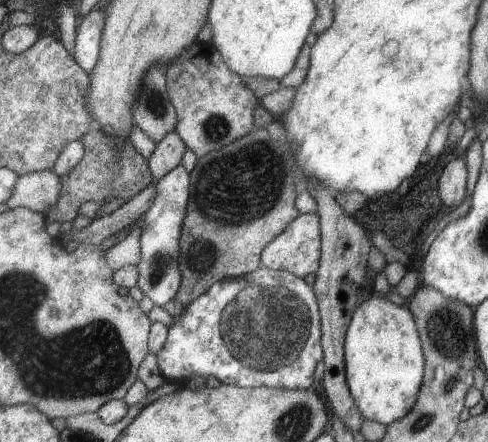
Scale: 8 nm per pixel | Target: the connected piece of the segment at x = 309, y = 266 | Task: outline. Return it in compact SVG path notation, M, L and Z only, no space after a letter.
M317 212L299 214L261 253L261 266L305 277L317 272L321 260L321 219Z

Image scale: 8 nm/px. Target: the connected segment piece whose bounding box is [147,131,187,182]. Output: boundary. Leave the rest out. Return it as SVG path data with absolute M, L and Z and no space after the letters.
M176 131L156 142L156 148L149 158L147 174L151 179L160 181L173 168L180 165L182 155L186 152L185 141Z

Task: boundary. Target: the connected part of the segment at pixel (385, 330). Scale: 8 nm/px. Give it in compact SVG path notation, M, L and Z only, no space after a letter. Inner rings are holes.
M376 296L359 305L345 334L347 383L364 420L388 426L405 417L417 402L425 371L423 346L406 306Z

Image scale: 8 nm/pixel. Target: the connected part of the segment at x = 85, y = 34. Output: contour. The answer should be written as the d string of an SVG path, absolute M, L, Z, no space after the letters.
M94 10L90 16L86 16L79 27L74 56L78 62L82 62L82 68L94 72L94 68L100 62L102 52L102 36L106 30L106 12Z

